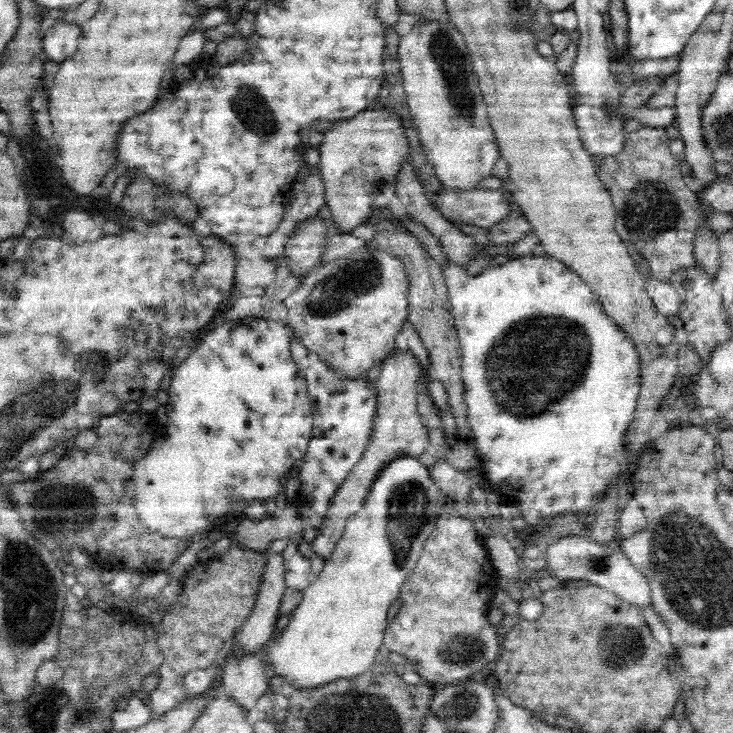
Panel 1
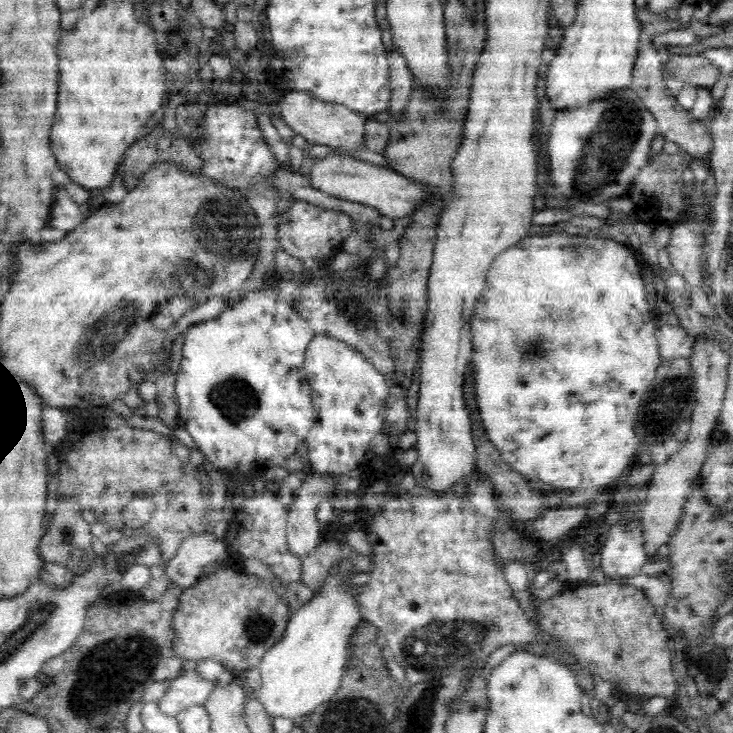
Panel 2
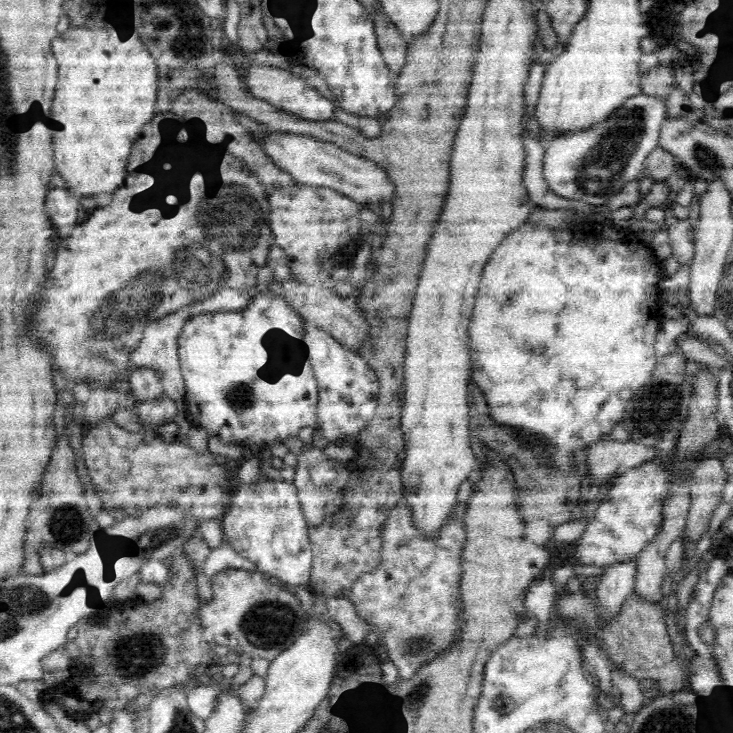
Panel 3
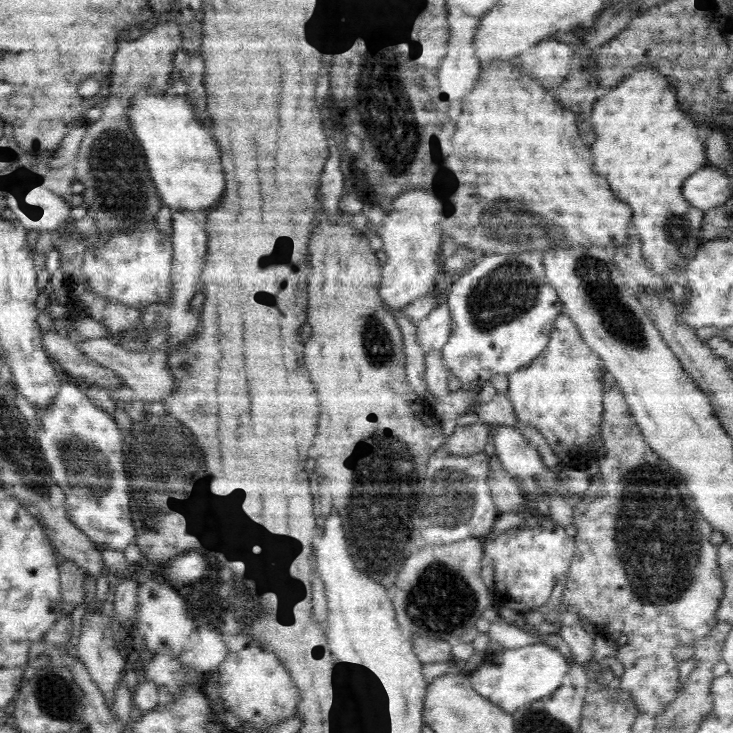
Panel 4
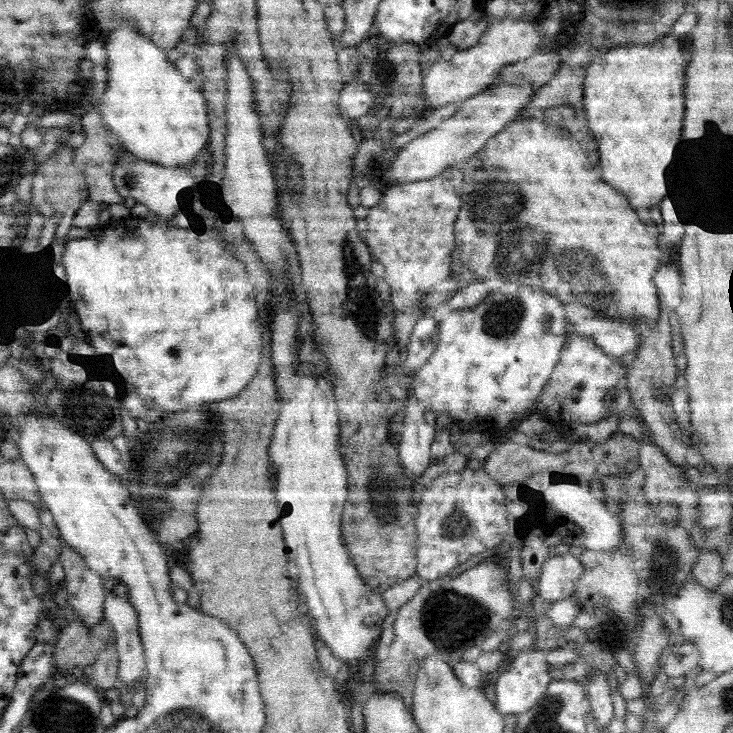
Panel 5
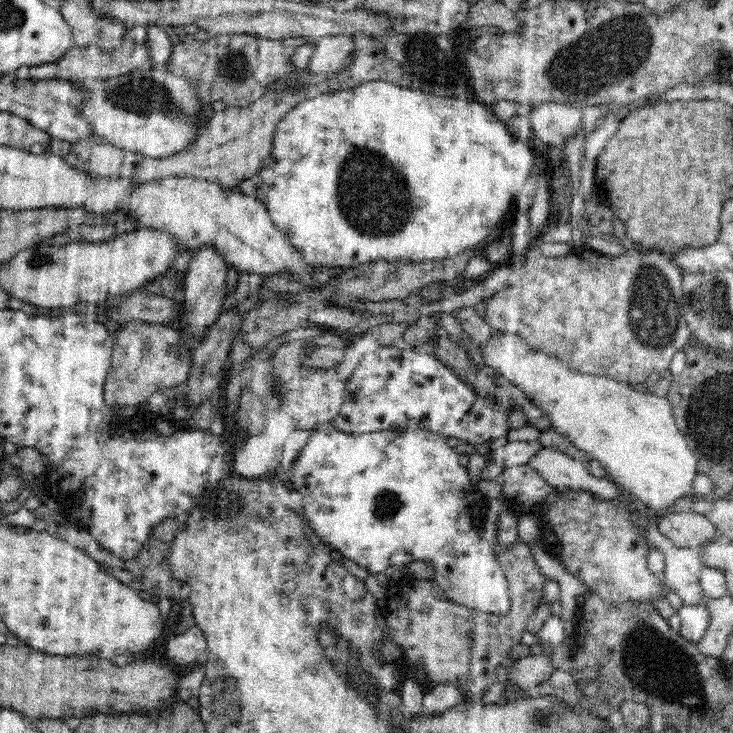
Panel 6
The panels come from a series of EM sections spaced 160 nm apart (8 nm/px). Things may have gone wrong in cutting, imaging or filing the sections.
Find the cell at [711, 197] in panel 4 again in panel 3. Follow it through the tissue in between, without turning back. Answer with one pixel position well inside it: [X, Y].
[62, 208]

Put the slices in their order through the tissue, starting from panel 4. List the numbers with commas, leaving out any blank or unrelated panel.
4, 5, 3, 2, 6, 1

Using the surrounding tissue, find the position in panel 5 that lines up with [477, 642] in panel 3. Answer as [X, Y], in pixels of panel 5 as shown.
[255, 642]

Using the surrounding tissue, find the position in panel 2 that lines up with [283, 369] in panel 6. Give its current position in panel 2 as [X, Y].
[356, 284]

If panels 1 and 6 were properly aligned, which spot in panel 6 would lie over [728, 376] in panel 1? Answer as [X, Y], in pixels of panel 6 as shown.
[412, 8]

